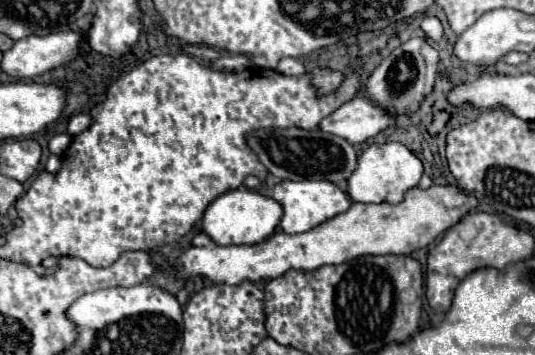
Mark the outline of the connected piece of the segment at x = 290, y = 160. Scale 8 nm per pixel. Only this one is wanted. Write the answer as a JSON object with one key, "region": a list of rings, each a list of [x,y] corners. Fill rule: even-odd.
{"region":[[[263,128],[245,136],[251,152],[261,160],[267,172],[279,180],[327,180],[347,190],[347,180],[357,168],[355,148],[333,134],[303,128]]]}

